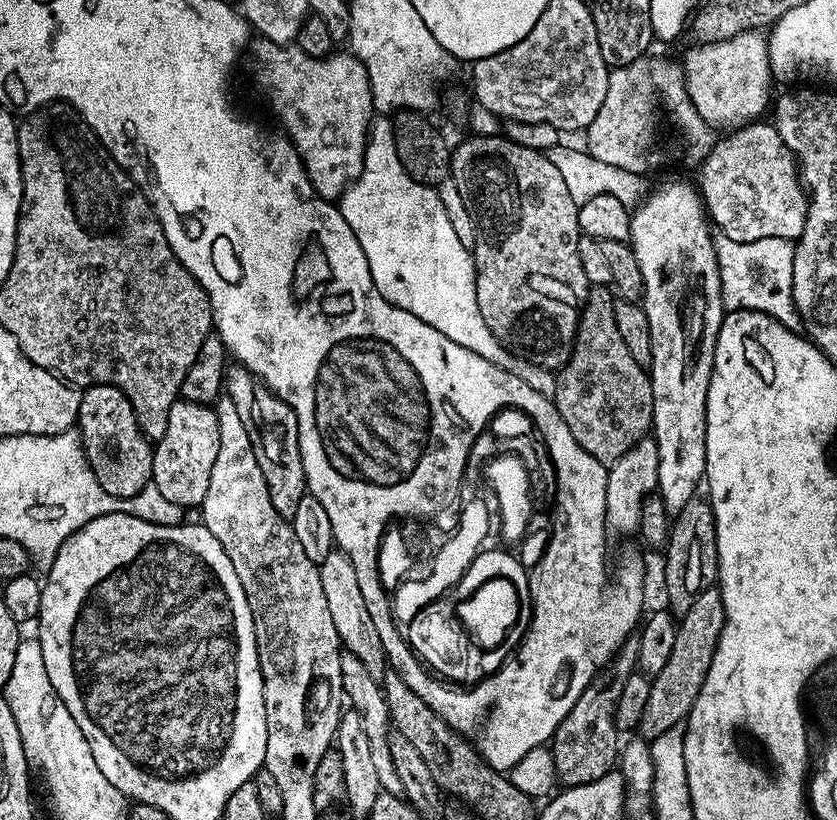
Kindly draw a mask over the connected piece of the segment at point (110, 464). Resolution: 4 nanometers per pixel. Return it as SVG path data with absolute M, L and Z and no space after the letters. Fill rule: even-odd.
M112 384L85 387L80 394L78 431L88 465L94 470L94 478L98 478L98 486L102 486L106 494L125 500L149 487L153 445L142 434L134 406L122 390Z

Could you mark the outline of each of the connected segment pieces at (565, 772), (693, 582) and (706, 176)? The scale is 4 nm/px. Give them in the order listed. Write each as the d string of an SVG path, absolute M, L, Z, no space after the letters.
M629 638L616 651L614 659L603 670L597 671L591 684L576 697L576 704L562 718L552 735L550 747L556 778L561 785L573 788L586 782L594 782L617 767L622 747L621 733L616 731L616 723L612 715L616 712L618 694L622 694L622 686L626 686L626 678L638 668L638 639Z
M694 498L682 506L680 512L675 513L670 524L668 542L663 549L664 555L664 592L668 595L667 607L673 613L683 614L694 605L701 591L711 588L718 580L718 546L716 545L716 523L712 513L711 503L704 498Z
M749 122L743 126L737 127L733 136L728 136L725 140L717 139L712 145L712 151L704 158L700 172L700 184L698 183L698 191L702 197L702 203L706 209L707 215L710 217L711 223L720 227L719 231L726 237L739 244L749 244L750 242L758 242L758 238L782 238L783 240L797 241L800 239L802 230L806 226L806 218L808 217L809 197L806 195L805 185L802 183L801 177L798 175L798 161L782 142L782 138L778 134L778 130L771 123L760 124L764 122Z

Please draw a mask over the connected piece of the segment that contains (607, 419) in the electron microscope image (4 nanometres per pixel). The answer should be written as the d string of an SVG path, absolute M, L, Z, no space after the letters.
M607 285L589 289L576 329L571 357L559 369L552 401L570 427L570 434L592 457L606 466L653 431L658 397L652 393L652 377L645 365L634 362L615 325L616 298Z

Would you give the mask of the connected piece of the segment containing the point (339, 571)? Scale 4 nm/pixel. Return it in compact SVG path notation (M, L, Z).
M331 550L319 561L318 567L322 578L322 590L326 594L326 606L330 609L330 618L340 635L340 641L347 651L366 666L377 681L383 681L386 661L382 650L382 638L378 638L378 629L366 611L366 601L362 598L362 589L358 587L358 578L354 574L354 562L346 558L339 550Z

